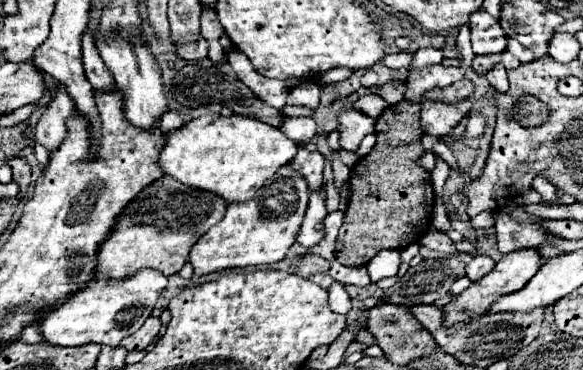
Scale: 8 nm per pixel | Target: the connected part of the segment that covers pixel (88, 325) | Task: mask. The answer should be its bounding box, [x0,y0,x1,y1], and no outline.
[39,268,167,346]

